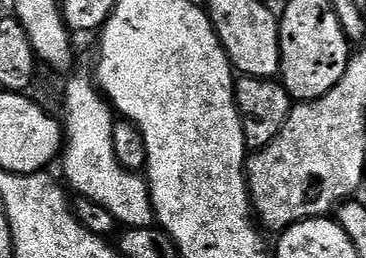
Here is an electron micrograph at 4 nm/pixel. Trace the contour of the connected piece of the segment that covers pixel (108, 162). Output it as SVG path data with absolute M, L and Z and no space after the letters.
M87 57L84 61L79 60L74 64L73 74L68 76L63 93L63 115L61 123L64 128L64 149L61 153L61 164L68 188L74 193L87 197L91 201L108 209L118 224L124 228L149 228L156 224L155 211L151 207L151 194L148 191L146 178L123 169L117 161L113 150L113 125L117 119L114 108L106 100L106 96L99 91L95 81L94 58Z

